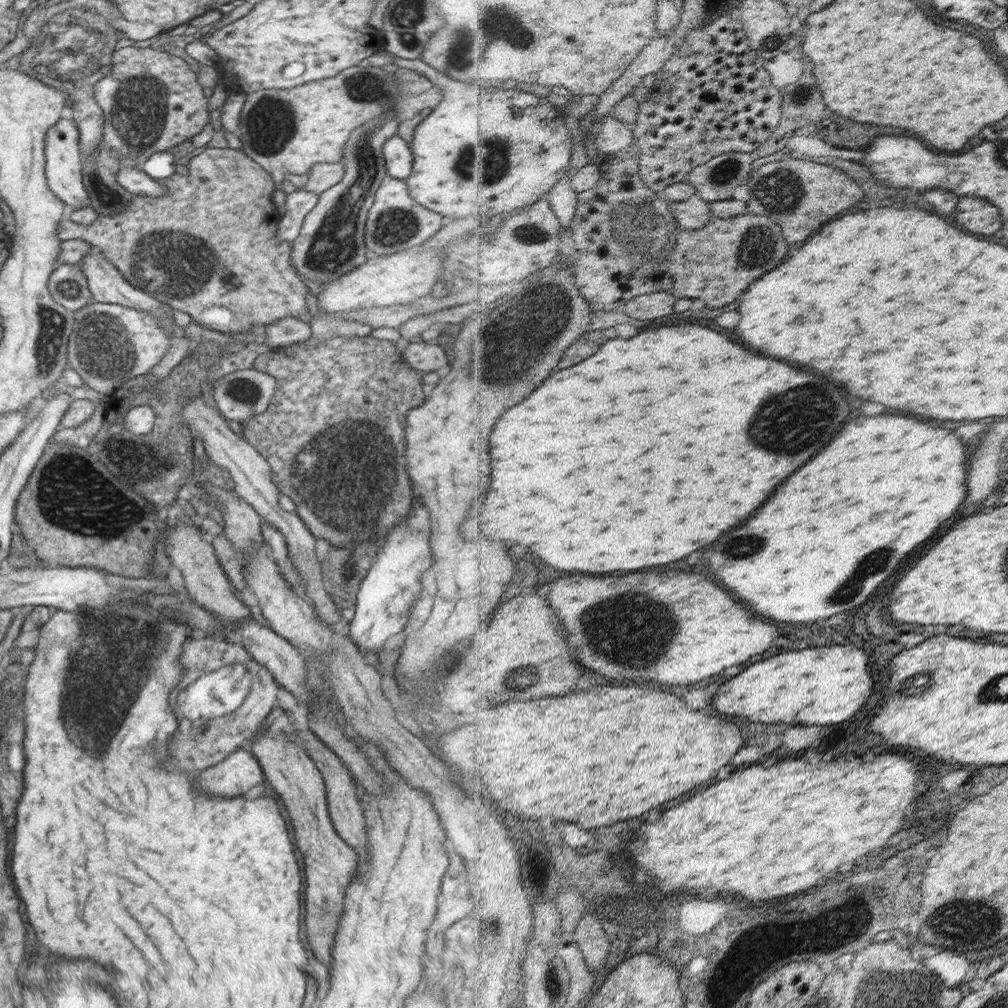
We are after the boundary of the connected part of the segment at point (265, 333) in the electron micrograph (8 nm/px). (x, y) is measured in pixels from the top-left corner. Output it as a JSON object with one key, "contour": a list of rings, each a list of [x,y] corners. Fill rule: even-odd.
{"contour":[[[285,316],[276,324],[263,328],[260,340],[272,348],[284,347],[290,341],[302,343],[311,338],[312,331],[309,322],[302,322],[298,317]]]}

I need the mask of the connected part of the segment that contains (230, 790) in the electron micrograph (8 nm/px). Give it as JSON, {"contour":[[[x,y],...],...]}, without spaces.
{"contour":[[[237,747],[222,762],[208,767],[196,778],[198,790],[210,796],[240,796],[266,780],[259,762],[242,747]]]}

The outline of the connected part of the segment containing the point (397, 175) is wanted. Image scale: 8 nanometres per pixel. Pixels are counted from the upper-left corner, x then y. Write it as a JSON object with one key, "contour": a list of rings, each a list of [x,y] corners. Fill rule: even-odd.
{"contour":[[[394,134],[383,144],[385,167],[387,174],[395,179],[406,179],[411,175],[413,169],[413,156],[406,141]]]}

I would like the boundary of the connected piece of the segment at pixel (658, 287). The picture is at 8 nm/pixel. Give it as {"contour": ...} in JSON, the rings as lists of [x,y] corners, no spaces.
{"contour":[[[639,144],[629,151],[620,151],[607,158],[601,169],[603,176],[597,189],[583,190],[579,193],[580,204],[574,225],[574,248],[576,256],[573,263],[576,273],[576,288],[590,301],[593,307],[609,314],[623,310],[626,304],[640,295],[662,291],[673,291],[676,280],[671,274],[661,271],[662,261],[670,255],[674,245],[680,244],[682,226],[676,219],[672,208],[662,202],[658,192],[648,186],[641,171]]]}

